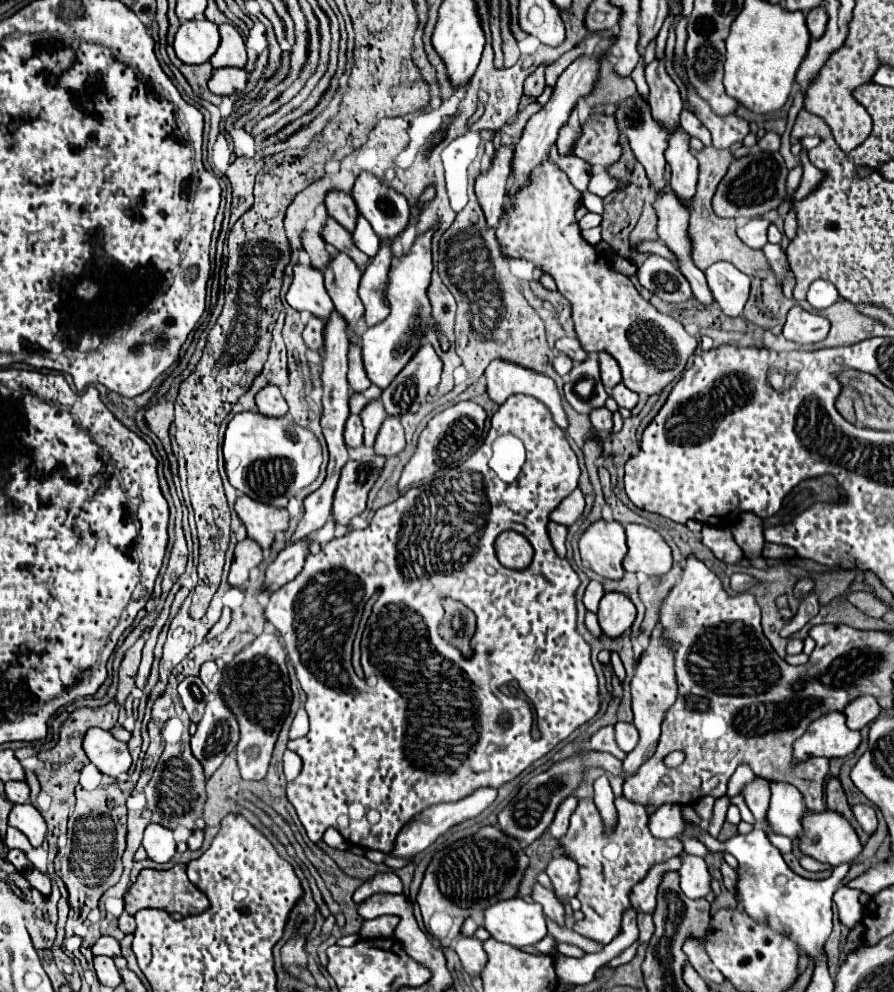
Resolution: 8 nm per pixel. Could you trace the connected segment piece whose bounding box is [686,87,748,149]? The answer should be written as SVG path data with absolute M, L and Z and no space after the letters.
M690 87L688 91L688 103L690 109L696 111L698 119L710 129L712 139L714 139L714 147L718 149L730 149L734 143L740 143L746 135L748 135L748 123L736 115L728 115L728 117L718 117L714 115L708 105L694 93L694 89Z

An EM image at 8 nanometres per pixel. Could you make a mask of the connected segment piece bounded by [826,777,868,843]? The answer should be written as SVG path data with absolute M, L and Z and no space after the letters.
M828 777L828 781L826 781L826 805L828 805L830 811L842 813L842 817L846 817L846 819L852 823L852 827L858 831L862 843L866 843L868 835L866 835L866 833L860 829L860 825L856 823L856 819L854 819L854 815L852 815L852 809L850 809L848 801L846 801L846 795L844 795L844 791L842 791L842 787L840 787L840 781L838 781L836 777Z

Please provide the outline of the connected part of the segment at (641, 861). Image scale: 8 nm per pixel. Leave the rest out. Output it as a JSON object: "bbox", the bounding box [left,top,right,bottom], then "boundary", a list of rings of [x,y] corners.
{"bbox":[560,797,684,943],"boundary":[[[624,797],[616,799],[618,809],[618,829],[612,835],[602,833],[602,819],[592,799],[582,799],[570,819],[568,833],[560,839],[564,853],[576,859],[580,865],[580,891],[578,899],[582,903],[584,919],[574,923],[574,931],[590,937],[600,943],[610,943],[614,935],[620,931],[620,921],[626,909],[632,909],[630,891],[636,883],[640,883],[648,871],[676,857],[684,851],[682,841],[674,839],[658,839],[648,829],[648,813],[642,805],[636,805]]]}

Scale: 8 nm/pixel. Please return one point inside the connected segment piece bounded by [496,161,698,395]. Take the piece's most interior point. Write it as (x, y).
(651, 348)

